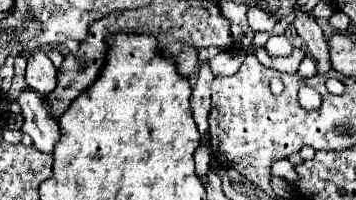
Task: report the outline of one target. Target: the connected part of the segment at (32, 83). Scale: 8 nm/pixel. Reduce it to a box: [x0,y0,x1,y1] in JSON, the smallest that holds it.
[26,50,56,96]

